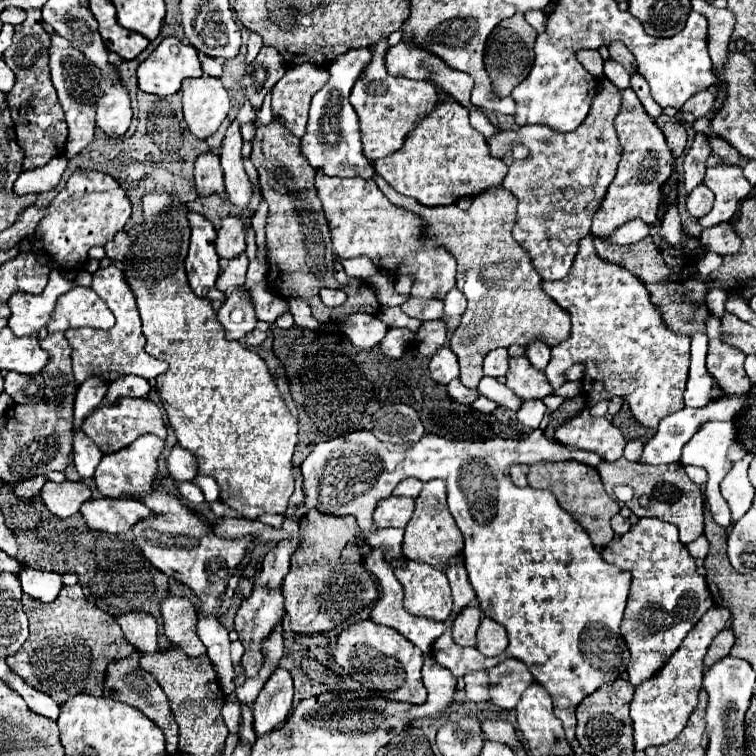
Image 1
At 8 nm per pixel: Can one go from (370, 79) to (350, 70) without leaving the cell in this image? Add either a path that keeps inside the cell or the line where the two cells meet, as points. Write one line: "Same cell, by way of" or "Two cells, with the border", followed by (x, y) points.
Two cells, with the border (369, 48), (372, 54), (371, 61), (363, 68), (361, 76), (355, 82), (349, 100), (358, 116), (363, 154), (371, 159)

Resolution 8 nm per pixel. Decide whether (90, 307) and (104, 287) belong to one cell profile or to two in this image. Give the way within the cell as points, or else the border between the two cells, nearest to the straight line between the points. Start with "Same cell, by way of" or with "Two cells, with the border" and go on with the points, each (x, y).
Two cells, with the border (63, 333), (69, 329), (82, 327), (110, 330), (115, 325), (114, 313), (91, 287)

